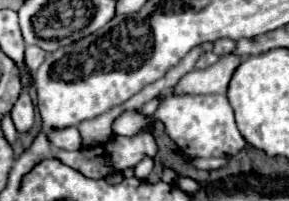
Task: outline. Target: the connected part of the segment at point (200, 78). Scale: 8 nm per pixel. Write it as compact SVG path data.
M223 55L215 65L211 65L205 71L191 71L187 73L177 85L175 93L177 95L199 95L199 93L225 93L227 85L231 81L231 75L239 67L243 59L239 55Z

